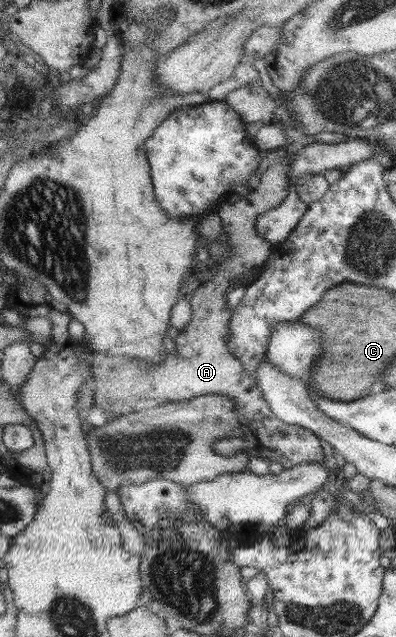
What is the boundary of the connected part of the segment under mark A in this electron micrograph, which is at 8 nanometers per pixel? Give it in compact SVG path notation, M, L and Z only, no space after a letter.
M294 150L288 155L286 153L286 157L283 161L261 172L258 188L249 192L247 198L234 192L226 196L226 198L220 202L217 213L222 220L223 235L227 237L227 242L231 244L231 255L227 259L220 261L218 271L213 276L213 279L206 284L201 284L189 298L193 310L193 319L175 338L176 350L171 354L164 352L164 354L162 354L162 363L158 363L158 366L154 365L154 363L146 363L144 360L136 361L128 356L124 356L124 358L122 358L122 356L120 356L120 358L112 358L112 356L104 356L104 354L100 366L90 366L93 376L93 383L90 386L92 398L94 400L93 403L96 404L98 408L104 409L110 421L120 418L122 415L136 412L138 409L135 405L137 402L141 404L143 400L148 401L150 399L153 400L154 404L164 404L168 402L190 400L198 396L210 394L228 396L228 398L232 398L232 400L236 402L236 416L241 420L246 439L228 440L228 446L224 446L224 448L230 450L230 452L222 452L220 448L216 448L218 454L226 454L226 456L230 457L232 452L237 452L236 454L238 454L238 452L242 452L242 450L248 447L253 456L264 455L271 463L283 464L286 469L300 466L299 464L302 463L315 462L324 464L324 450L322 450L319 436L316 436L310 429L304 428L303 426L296 426L295 424L288 424L284 420L280 420L276 417L276 414L270 409L268 401L263 397L257 380L254 380L254 378L250 376L249 370L247 370L246 366L242 364L242 361L232 353L230 343L228 343L228 337L230 337L229 324L233 312L229 307L227 293L230 291L231 287L235 285L235 281L237 281L240 276L250 272L255 266L263 266L272 254L273 245L269 240L266 240L264 236L258 234L255 222L261 214L282 204L289 195L289 172L291 171L291 166L293 166L292 153L294 153Z

